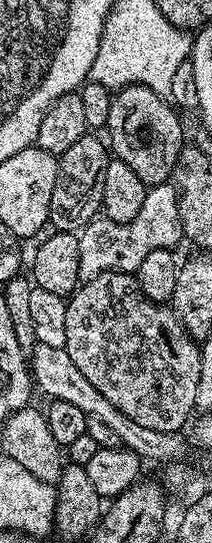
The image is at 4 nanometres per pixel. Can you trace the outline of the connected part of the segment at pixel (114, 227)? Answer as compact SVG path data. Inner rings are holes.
M171 181L148 187L146 200L138 216L129 222L115 222L103 216L97 216L79 231L78 234L78 272L81 279L93 278L107 270L117 270L123 274L135 275L138 264L148 252L172 250L176 241L181 241L180 198Z

